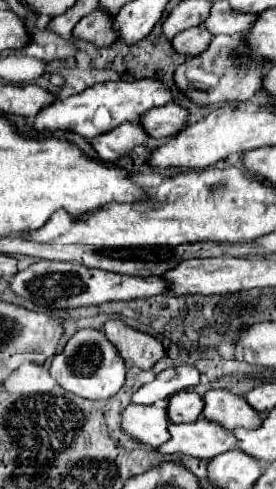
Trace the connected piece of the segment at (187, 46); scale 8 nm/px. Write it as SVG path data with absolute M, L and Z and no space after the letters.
M198 25L198 27L192 27L192 29L186 29L186 31L178 33L172 39L172 45L178 53L194 57L194 55L200 55L202 51L206 51L210 41L212 41L212 35L206 31L206 27Z

